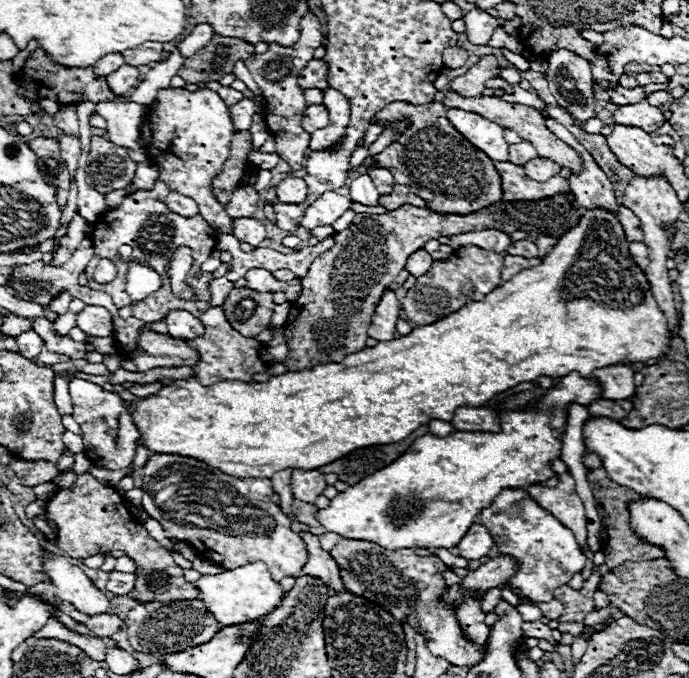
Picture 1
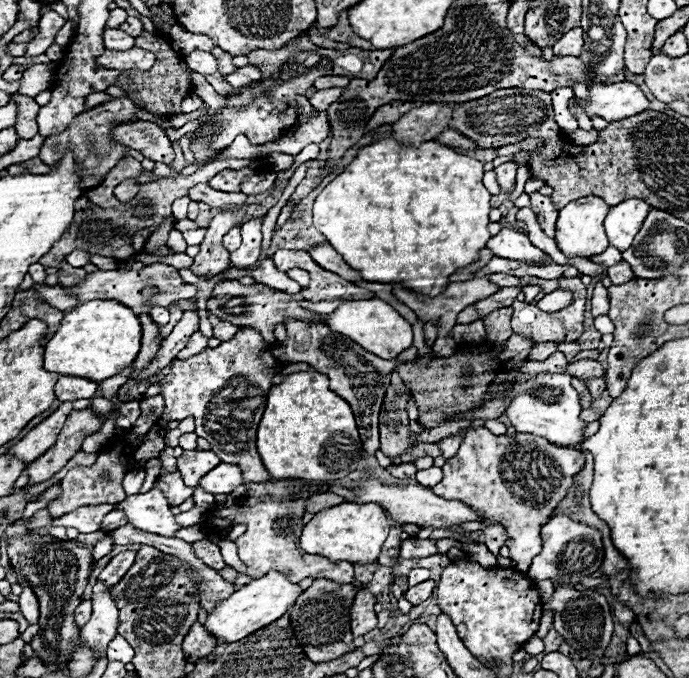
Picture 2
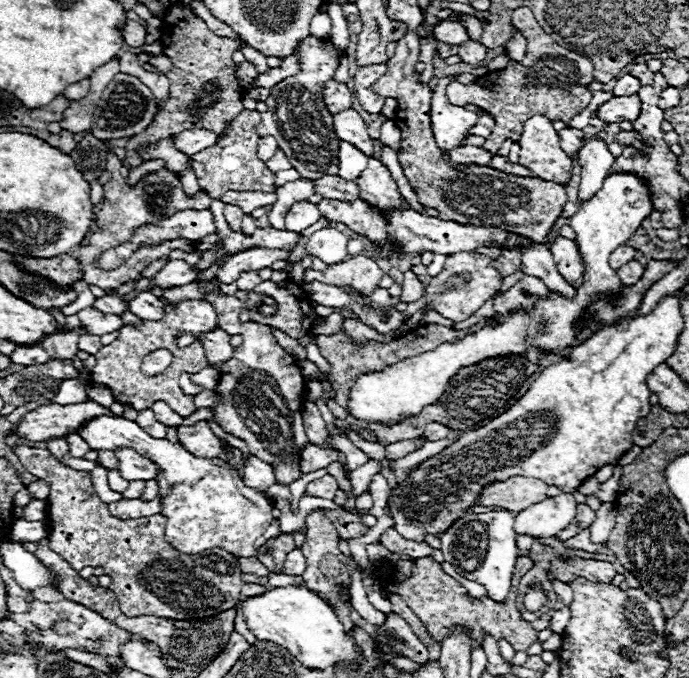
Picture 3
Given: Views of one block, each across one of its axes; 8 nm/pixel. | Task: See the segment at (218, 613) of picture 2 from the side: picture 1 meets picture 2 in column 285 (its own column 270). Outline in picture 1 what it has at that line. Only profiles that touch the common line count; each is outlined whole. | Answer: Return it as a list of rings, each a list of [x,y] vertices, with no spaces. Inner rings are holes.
[[[250,562],[236,570],[224,570],[222,574],[208,574],[196,582],[200,590],[200,600],[208,606],[214,618],[222,624],[246,624],[250,620],[264,620],[278,604],[286,598],[286,590],[282,590],[280,582],[272,580],[266,564]]]

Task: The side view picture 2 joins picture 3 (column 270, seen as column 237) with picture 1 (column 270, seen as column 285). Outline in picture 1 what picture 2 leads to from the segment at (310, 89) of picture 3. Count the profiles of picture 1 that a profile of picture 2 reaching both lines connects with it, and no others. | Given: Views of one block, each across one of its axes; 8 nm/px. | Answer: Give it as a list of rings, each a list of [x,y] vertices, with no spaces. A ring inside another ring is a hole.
[[[308,12],[300,22],[300,38],[294,46],[284,48],[278,44],[270,44],[270,48],[262,56],[250,56],[246,60],[246,66],[252,72],[254,82],[258,84],[266,100],[264,120],[276,142],[276,154],[280,154],[280,158],[284,158],[286,162],[302,164],[306,160],[306,148],[310,142],[310,134],[300,124],[302,108],[306,108],[306,100],[304,100],[304,90],[298,86],[298,76],[302,68],[306,68],[306,64],[312,60],[314,50],[322,46],[324,42],[326,42],[326,36],[322,32],[320,20],[312,12]]]

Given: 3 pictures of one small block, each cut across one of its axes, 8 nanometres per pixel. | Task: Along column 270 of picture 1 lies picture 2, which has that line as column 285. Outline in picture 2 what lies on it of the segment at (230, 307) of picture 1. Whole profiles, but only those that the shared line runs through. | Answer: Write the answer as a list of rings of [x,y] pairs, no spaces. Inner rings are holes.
[[[226,280],[226,282],[220,282],[214,286],[210,298],[206,300],[206,306],[208,306],[208,312],[218,316],[220,320],[226,320],[230,324],[236,324],[236,326],[246,326],[246,328],[256,328],[262,338],[272,344],[276,342],[272,330],[276,324],[282,324],[288,316],[290,318],[298,318],[298,320],[304,320],[304,322],[316,322],[318,320],[310,320],[310,312],[306,308],[300,306],[304,298],[300,294],[284,294],[280,290],[272,290],[268,288],[266,284],[252,284],[252,286],[242,286],[240,282],[236,280]]]

